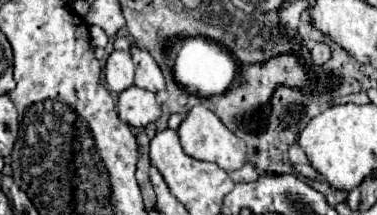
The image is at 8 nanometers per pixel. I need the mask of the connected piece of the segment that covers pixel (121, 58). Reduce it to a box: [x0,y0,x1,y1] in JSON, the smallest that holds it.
[105,50,135,94]

